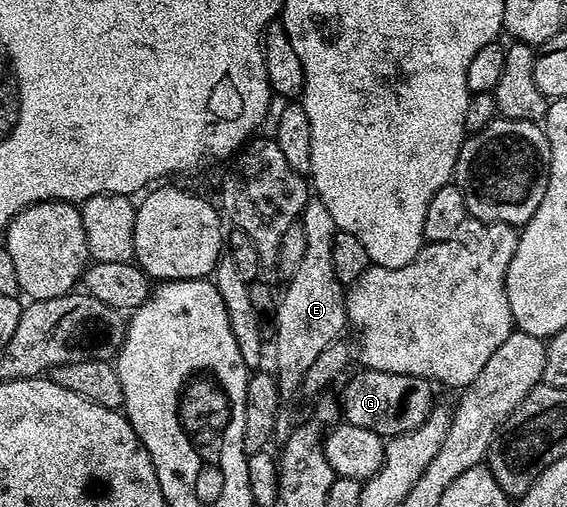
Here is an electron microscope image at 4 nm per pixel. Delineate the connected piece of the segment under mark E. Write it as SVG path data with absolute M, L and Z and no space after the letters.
M317 197L309 198L300 216L300 224L306 234L305 257L301 266L295 271L294 276L287 282L285 293L281 294L277 304L276 313L276 369L278 374L278 384L281 398L296 397L300 392L300 385L309 370L314 359L326 351L328 347L336 341L341 340L340 332L347 328L347 300L346 291L341 282L337 279L337 273L333 265L333 241L334 235L338 232L334 219L330 216L330 211L326 210L326 205Z

